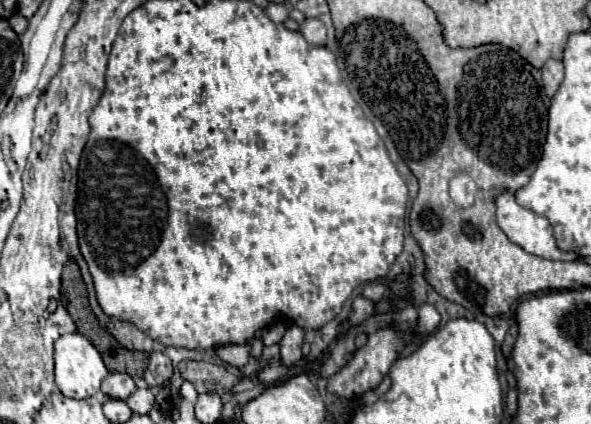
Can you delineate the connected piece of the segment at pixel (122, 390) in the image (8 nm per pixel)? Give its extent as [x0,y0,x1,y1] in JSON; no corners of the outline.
[101,372,137,400]

